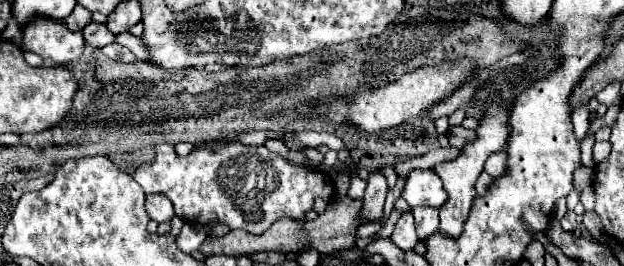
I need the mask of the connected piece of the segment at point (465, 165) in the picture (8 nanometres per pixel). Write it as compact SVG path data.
M498 95L490 97L488 99L488 111L486 111L486 117L480 121L480 127L476 129L478 133L478 139L464 145L464 151L458 159L454 161L446 161L442 165L436 165L434 167L434 173L444 181L444 189L448 191L448 201L444 203L444 207L440 209L440 233L446 233L450 235L452 239L458 239L458 235L462 233L462 227L468 219L468 213L470 213L470 207L472 207L472 201L476 197L476 179L478 175L482 173L482 167L484 167L484 161L492 155L492 153L498 153L506 147L506 141L508 141L508 109L506 105L502 103L502 99Z

